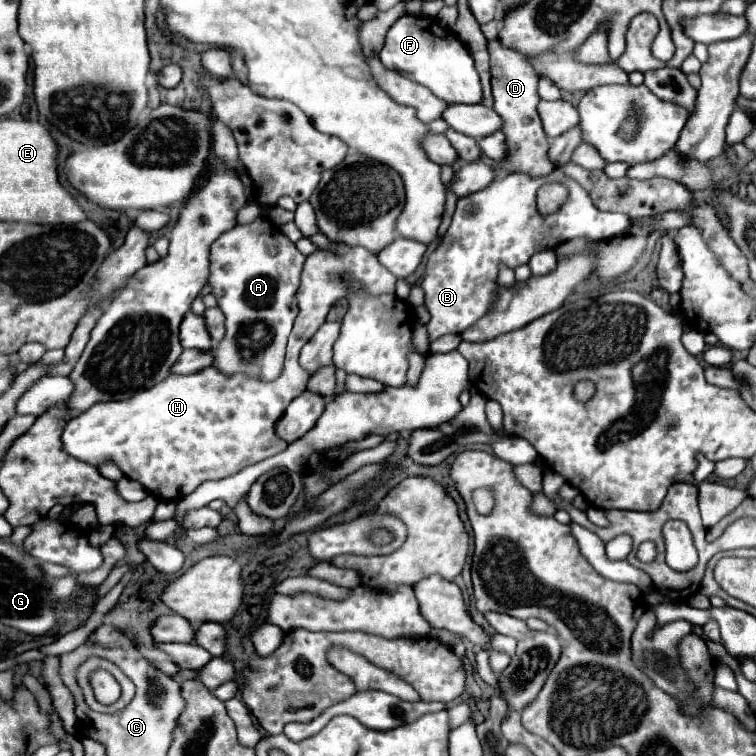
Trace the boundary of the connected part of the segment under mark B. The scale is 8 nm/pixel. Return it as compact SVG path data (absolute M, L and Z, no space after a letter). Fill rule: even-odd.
M555 168L549 176L543 178L529 178L525 174L507 174L501 180L499 178L493 180L491 186L475 194L469 194L465 198L459 198L453 214L453 224L441 238L439 246L429 254L425 266L425 278L421 282L421 288L425 292L425 306L431 314L431 320L427 322L429 340L437 340L443 334L461 334L465 328L475 324L489 310L497 290L499 264L517 268L521 264L527 264L535 252L541 252L545 248L551 250L557 244L563 244L565 240L573 240L577 236L587 236L591 240L605 240L609 236L617 236L617 232L623 232L625 228L629 228L629 224L631 220L625 214L599 211L580 185L574 180L568 180L559 168ZM549 182L561 182L567 186L567 202L557 212L541 216L537 210L535 192L537 188Z

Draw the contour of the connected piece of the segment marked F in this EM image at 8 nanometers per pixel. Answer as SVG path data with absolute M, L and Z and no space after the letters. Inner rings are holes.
M401 16L387 32L385 46L379 52L385 68L397 70L409 80L423 84L447 104L477 104L481 102L481 82L473 58L465 44L437 20L427 16ZM469 96L469 98L461 98Z

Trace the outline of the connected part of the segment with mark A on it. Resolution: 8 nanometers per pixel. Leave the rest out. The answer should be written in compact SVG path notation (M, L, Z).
M257 218L251 224L235 226L229 232L223 232L211 248L211 276L209 286L213 288L213 296L217 298L217 306L225 314L225 338L213 348L213 368L219 372L233 376L233 374L247 374L253 378L261 378L271 382L279 376L287 338L293 326L295 316L299 314L295 292L299 288L299 276L303 270L305 256L295 248L295 244L279 232L279 228L269 222L267 218Z

